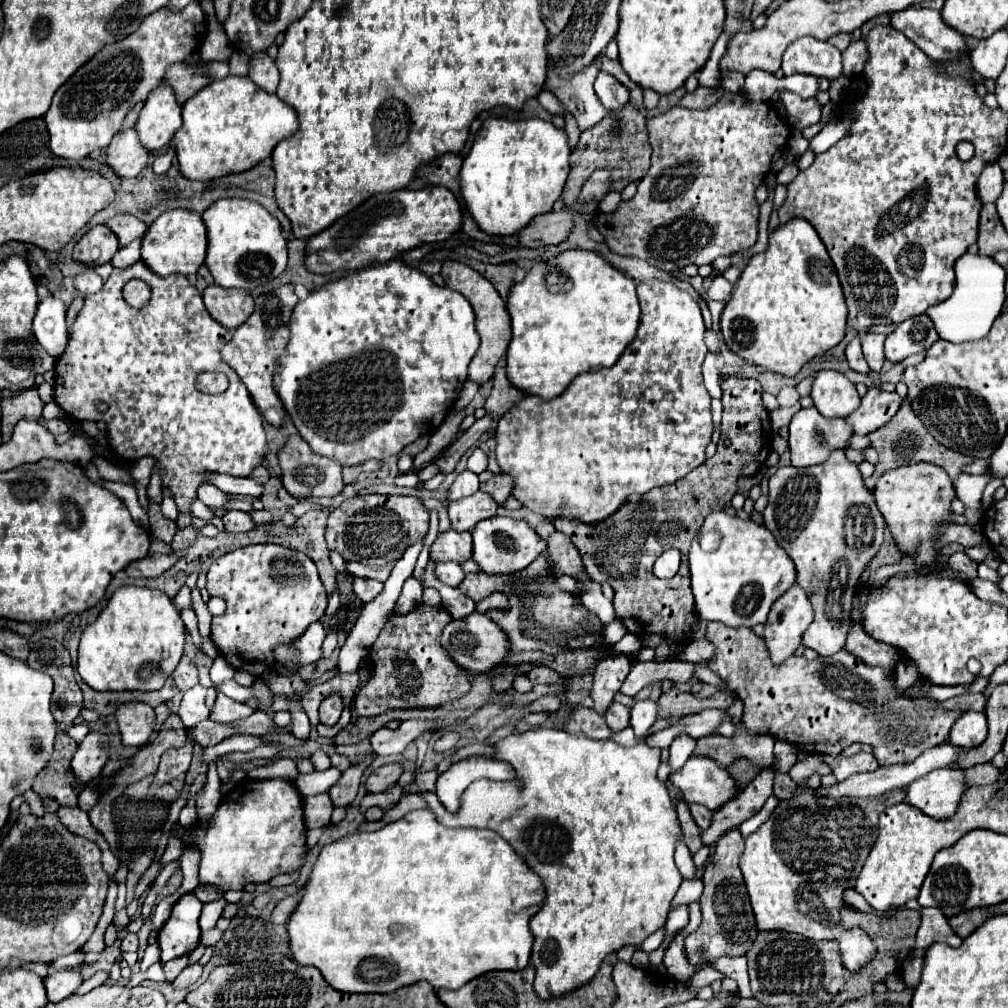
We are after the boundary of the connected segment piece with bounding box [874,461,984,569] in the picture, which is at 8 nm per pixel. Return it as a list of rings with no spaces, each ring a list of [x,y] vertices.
[[[910,463],[882,473],[874,487],[874,499],[886,525],[900,545],[902,553],[916,559],[922,569],[934,567],[938,549],[956,541],[964,547],[978,547],[984,541],[982,533],[976,533],[968,525],[954,525],[948,521],[950,501],[956,497],[954,485],[946,471],[934,463]]]

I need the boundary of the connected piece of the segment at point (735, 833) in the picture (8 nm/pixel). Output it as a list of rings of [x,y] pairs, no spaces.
[[[738,829],[726,831],[714,845],[714,855],[704,867],[704,893],[700,897],[702,907],[702,923],[700,927],[686,937],[686,953],[688,959],[696,965],[702,961],[716,961],[722,955],[744,955],[758,933],[756,921],[752,915],[752,907],[748,901],[748,893],[744,887],[744,879],[738,867],[738,859],[744,851],[744,839]]]

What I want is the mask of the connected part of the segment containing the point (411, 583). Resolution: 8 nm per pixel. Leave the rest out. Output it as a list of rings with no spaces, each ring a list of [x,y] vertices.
[[[408,577],[404,581],[404,587],[402,587],[402,593],[398,597],[398,603],[396,603],[396,613],[408,613],[412,611],[414,607],[418,607],[422,603],[422,583],[414,577]]]

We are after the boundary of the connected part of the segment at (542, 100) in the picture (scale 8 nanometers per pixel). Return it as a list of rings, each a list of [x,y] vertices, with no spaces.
[[[542,89],[542,91],[540,91],[540,95],[538,95],[538,103],[540,103],[546,111],[550,111],[550,113],[558,113],[558,115],[564,113],[562,105],[558,103],[558,99],[556,99],[548,89]]]

